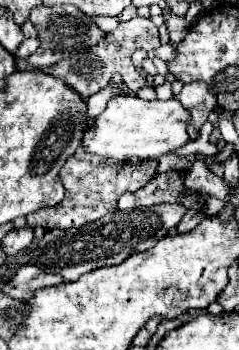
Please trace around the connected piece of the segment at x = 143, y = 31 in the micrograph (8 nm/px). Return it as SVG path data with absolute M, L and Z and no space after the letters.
M137 16L129 22L121 22L105 42L99 42L97 46L89 48L89 50L81 50L77 54L73 54L71 58L65 58L61 62L57 62L55 66L47 68L45 72L53 74L55 78L61 78L63 82L67 82L73 90L77 90L83 98L89 98L93 96L95 92L103 90L107 86L107 82L111 80L113 74L121 74L123 82L129 86L131 92L137 92L141 88L147 88L147 78L141 76L133 62L131 62L131 54L137 50L137 48L143 48L143 50L155 50L157 46L161 46L159 42L159 30L157 26L153 24L151 18L143 18L143 16Z

